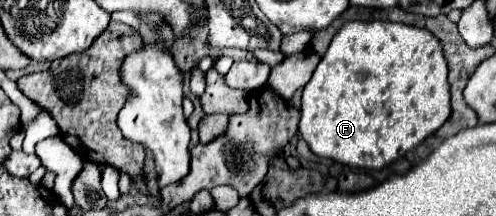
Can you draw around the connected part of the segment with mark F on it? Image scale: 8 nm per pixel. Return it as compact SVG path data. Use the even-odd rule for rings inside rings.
M379 20L345 22L303 88L299 136L321 158L331 158L351 168L381 170L445 124L451 114L447 72L447 60L439 40L423 28Z

